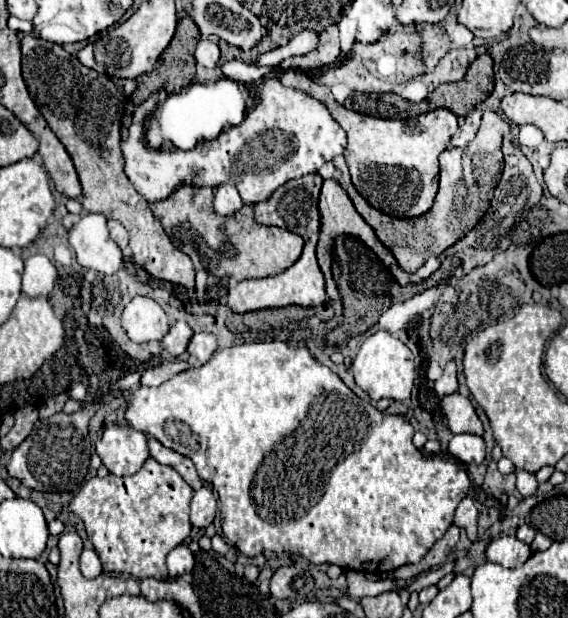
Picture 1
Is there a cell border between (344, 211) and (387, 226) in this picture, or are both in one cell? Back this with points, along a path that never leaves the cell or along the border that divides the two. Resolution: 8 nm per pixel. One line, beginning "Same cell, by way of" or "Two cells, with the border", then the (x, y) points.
Two cells, with the border (338, 183), (353, 202), (357, 213), (373, 228), (379, 241), (391, 251), (399, 267), (407, 273), (416, 272)

